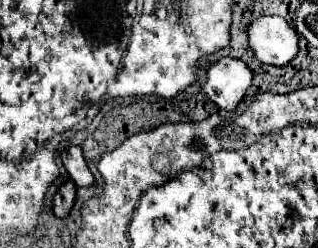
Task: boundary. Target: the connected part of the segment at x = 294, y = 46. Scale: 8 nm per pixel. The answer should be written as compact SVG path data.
M262 16L250 24L250 46L264 64L286 66L298 54L298 32L280 16Z

